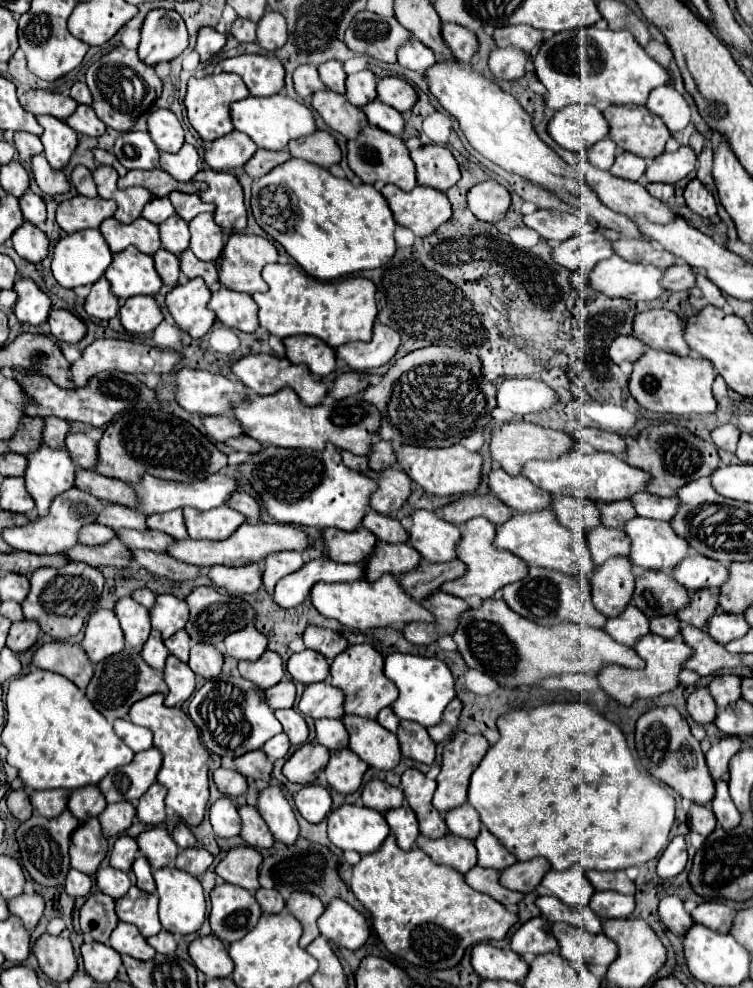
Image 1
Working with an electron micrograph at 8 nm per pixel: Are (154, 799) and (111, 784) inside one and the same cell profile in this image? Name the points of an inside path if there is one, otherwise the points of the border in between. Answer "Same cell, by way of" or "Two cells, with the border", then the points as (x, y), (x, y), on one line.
Two cells, with the border (135, 803), (157, 782)

